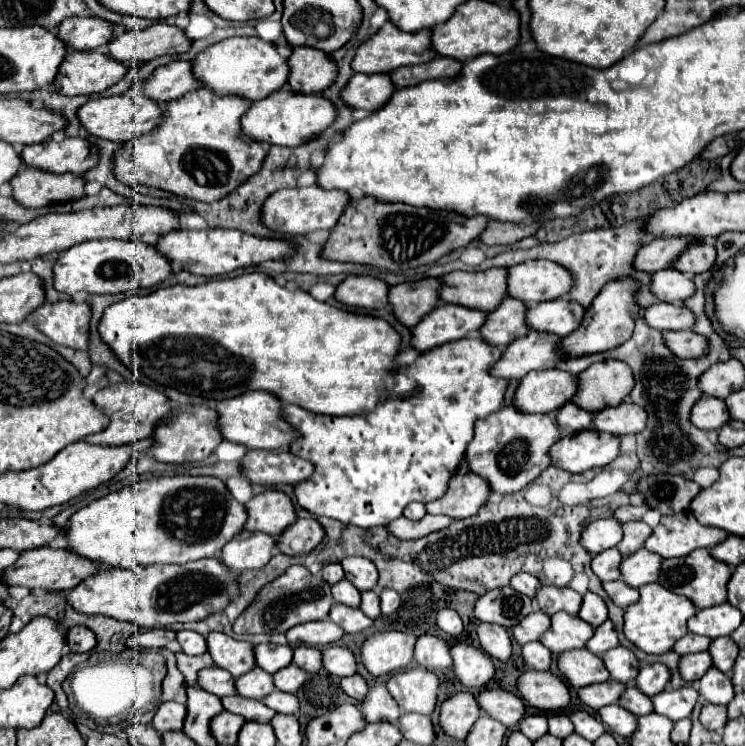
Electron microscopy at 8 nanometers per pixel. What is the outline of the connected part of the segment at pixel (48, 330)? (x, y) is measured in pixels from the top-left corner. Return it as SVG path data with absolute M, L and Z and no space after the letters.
M60 300L54 304L42 304L34 314L42 318L40 322L36 322L36 326L56 344L76 350L88 350L92 316L88 302Z

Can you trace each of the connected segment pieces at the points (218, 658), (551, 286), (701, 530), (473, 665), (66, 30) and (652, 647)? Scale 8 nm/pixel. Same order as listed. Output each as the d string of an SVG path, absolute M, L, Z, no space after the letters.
M222 632L208 634L208 652L216 666L228 670L234 678L250 672L256 666L254 658L254 644L234 640Z
M526 260L510 268L508 296L526 304L566 296L574 286L572 272L552 260Z
M690 510L678 514L664 514L644 548L662 558L686 556L696 548L712 548L728 538L726 530L702 526Z
M466 642L454 644L452 658L454 658L454 672L466 688L482 688L496 674L494 660L486 656L484 650L472 644Z
M72 16L66 18L60 28L58 36L72 48L72 50L98 50L100 46L112 40L114 24L96 16L82 18Z
M658 582L644 584L640 586L640 600L636 604L630 604L624 612L624 634L632 644L648 654L664 654L670 652L674 644L688 632L686 624L694 612L696 606L688 598L672 594L664 586L658 586Z

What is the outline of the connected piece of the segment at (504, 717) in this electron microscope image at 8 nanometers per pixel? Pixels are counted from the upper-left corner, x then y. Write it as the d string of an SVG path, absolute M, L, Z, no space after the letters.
M502 688L482 690L478 694L478 704L488 716L502 722L506 728L516 726L524 716L522 698L518 698L516 694L512 694L508 690L502 690Z

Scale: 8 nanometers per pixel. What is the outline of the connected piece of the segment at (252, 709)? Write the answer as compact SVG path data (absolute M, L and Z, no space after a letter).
M226 696L222 698L222 704L224 704L224 710L228 712L234 712L234 714L240 714L244 716L246 720L252 720L252 722L270 722L274 718L274 710L268 708L262 700L250 700L250 698L242 698L242 696Z

